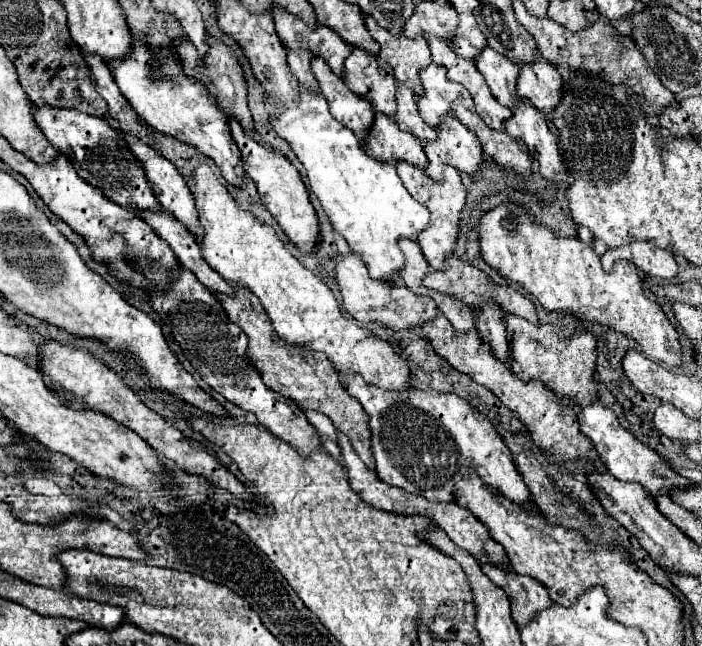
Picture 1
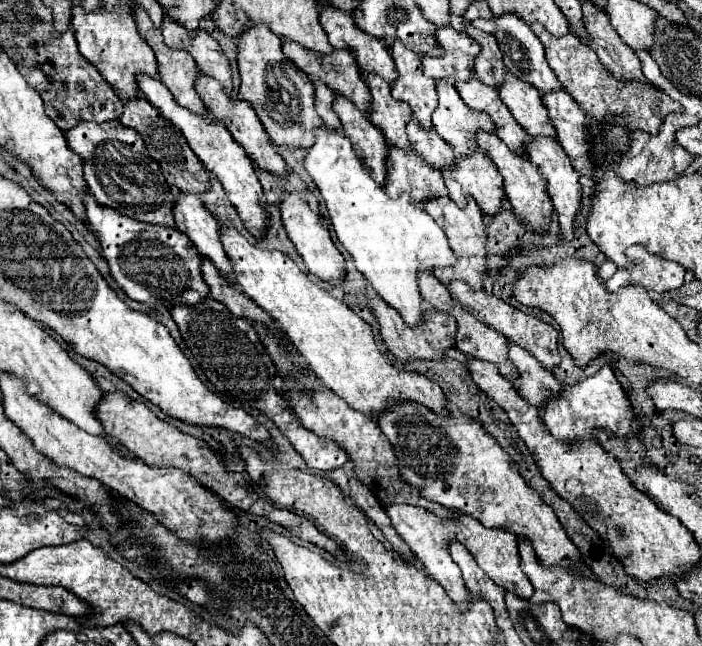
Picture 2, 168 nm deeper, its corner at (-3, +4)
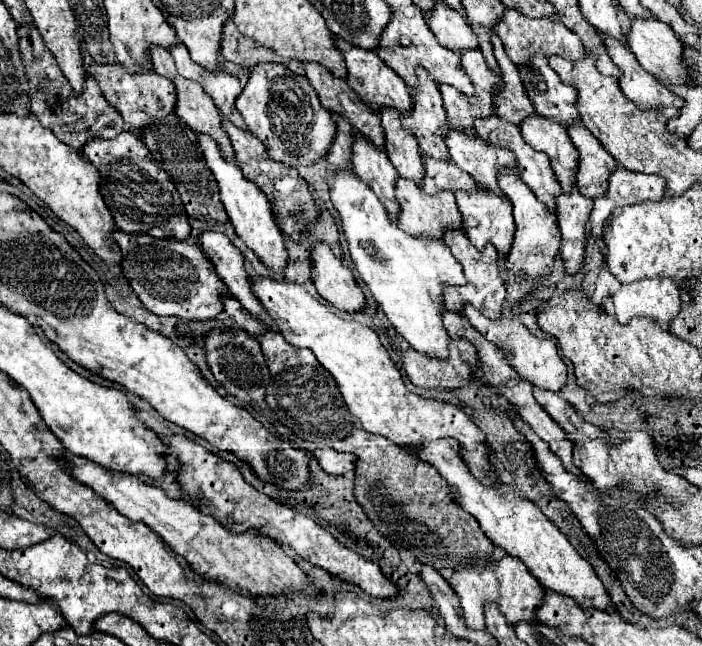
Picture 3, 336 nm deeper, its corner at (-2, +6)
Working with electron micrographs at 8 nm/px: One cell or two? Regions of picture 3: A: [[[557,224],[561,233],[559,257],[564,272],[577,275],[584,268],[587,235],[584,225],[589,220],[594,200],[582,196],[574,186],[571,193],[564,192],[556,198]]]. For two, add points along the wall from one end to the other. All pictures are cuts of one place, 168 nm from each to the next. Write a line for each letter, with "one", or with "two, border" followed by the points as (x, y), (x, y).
A: one

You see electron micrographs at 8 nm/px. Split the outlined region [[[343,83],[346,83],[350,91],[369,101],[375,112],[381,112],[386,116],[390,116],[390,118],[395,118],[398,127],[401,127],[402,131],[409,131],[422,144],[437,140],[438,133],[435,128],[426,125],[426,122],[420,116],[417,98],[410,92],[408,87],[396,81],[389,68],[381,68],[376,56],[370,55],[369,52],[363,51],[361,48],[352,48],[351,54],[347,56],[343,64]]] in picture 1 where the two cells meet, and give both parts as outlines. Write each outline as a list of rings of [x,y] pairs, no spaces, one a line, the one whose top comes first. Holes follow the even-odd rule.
[[[352,48],[343,64],[343,83],[369,101],[375,112],[396,118],[397,81],[389,68],[381,68],[376,56],[361,48]]]
[[[397,82],[397,113],[396,123],[402,131],[409,131],[422,144],[437,140],[438,133],[435,128],[426,125],[422,120],[417,106],[417,98],[410,92],[408,87]]]

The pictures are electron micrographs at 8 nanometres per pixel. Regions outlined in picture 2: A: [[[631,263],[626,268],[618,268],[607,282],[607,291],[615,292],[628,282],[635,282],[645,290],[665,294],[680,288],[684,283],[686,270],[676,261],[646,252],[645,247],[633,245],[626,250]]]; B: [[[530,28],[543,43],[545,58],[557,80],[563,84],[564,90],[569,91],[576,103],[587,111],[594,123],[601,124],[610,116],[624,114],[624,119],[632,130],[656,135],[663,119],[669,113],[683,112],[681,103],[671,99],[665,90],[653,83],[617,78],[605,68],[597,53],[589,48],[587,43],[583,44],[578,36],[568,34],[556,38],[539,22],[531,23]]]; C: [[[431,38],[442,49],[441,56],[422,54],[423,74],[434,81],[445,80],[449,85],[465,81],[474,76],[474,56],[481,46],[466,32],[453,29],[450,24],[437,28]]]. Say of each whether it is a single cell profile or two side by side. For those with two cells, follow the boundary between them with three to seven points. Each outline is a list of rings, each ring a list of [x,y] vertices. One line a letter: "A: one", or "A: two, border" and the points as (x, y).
A: one
B: one
C: one

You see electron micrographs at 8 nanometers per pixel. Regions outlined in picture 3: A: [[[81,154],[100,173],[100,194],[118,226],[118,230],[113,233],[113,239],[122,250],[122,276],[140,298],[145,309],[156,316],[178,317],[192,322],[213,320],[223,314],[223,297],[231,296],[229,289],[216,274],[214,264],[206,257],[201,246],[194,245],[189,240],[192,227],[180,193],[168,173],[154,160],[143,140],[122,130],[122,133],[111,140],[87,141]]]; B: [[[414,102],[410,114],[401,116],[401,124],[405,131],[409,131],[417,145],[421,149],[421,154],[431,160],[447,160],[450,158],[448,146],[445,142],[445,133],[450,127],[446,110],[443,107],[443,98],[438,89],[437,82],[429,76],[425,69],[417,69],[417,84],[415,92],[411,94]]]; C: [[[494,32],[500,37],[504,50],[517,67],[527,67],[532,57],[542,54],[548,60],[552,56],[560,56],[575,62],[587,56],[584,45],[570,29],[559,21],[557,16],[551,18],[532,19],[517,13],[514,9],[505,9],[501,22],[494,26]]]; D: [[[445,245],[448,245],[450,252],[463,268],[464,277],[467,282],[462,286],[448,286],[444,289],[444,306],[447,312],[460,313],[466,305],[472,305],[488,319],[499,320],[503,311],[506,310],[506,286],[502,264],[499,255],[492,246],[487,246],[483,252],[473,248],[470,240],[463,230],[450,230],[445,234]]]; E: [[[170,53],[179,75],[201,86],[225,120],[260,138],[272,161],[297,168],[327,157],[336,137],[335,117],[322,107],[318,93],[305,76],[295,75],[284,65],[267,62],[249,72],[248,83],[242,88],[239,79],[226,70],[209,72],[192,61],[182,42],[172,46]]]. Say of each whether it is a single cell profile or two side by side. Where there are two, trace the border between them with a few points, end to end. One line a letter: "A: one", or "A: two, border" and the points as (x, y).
A: two, border (118, 230), (140, 233), (158, 239), (188, 240)
B: one
C: one
D: one
E: two, border (243, 88), (235, 99), (234, 106), (248, 129)

